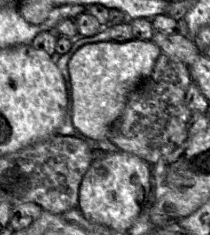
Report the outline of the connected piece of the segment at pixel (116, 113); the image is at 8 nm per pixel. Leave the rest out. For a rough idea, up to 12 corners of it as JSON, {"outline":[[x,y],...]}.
{"outline":[[151,40],[79,48],[68,63],[72,122],[94,140],[151,75]]}

